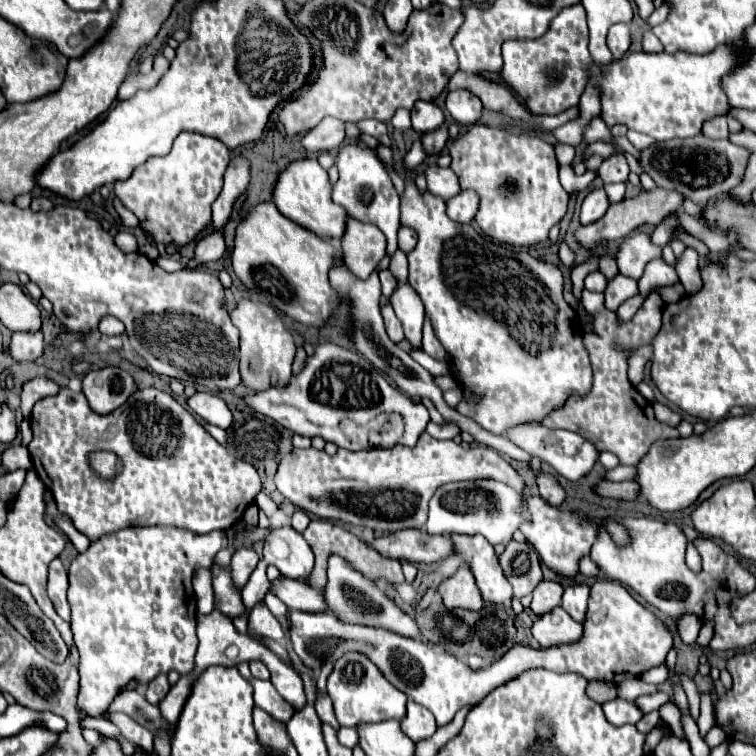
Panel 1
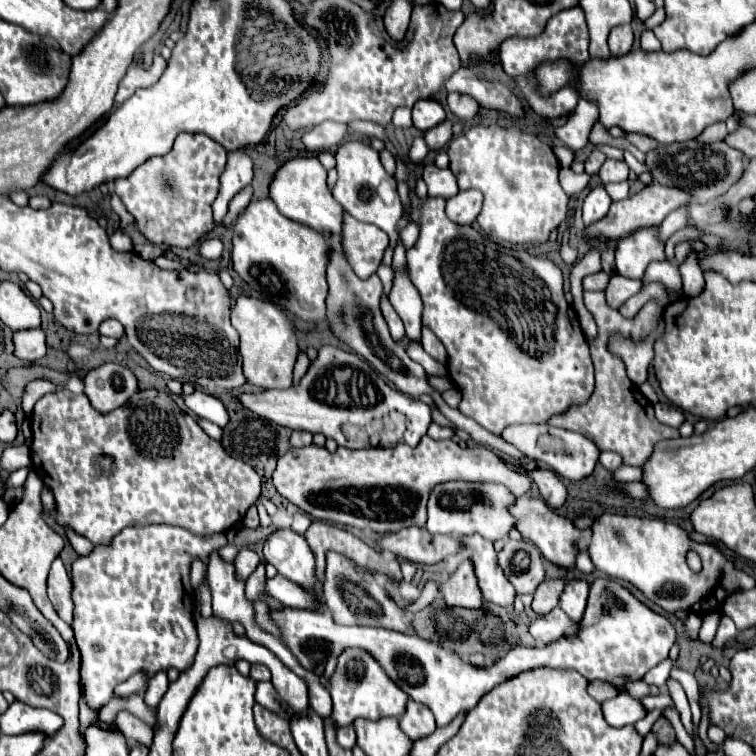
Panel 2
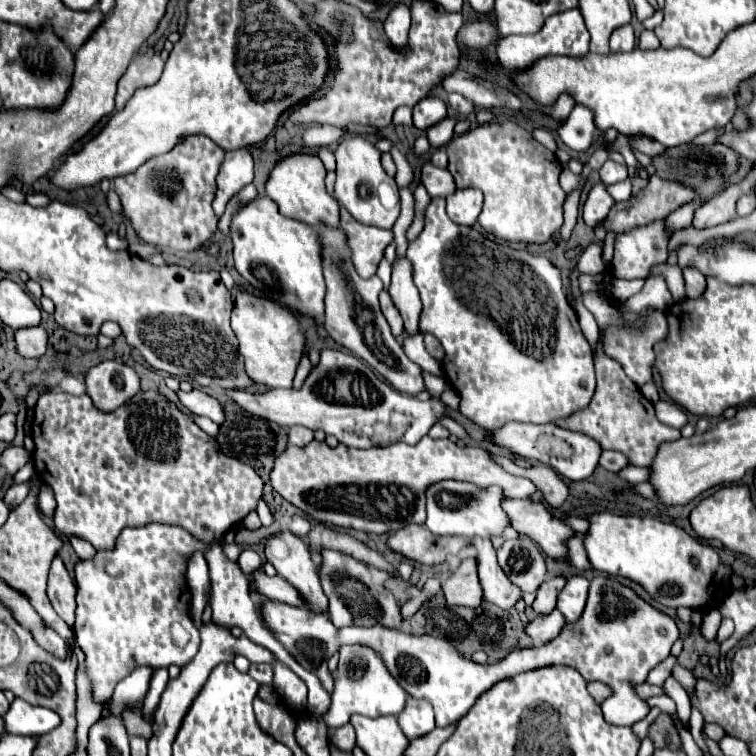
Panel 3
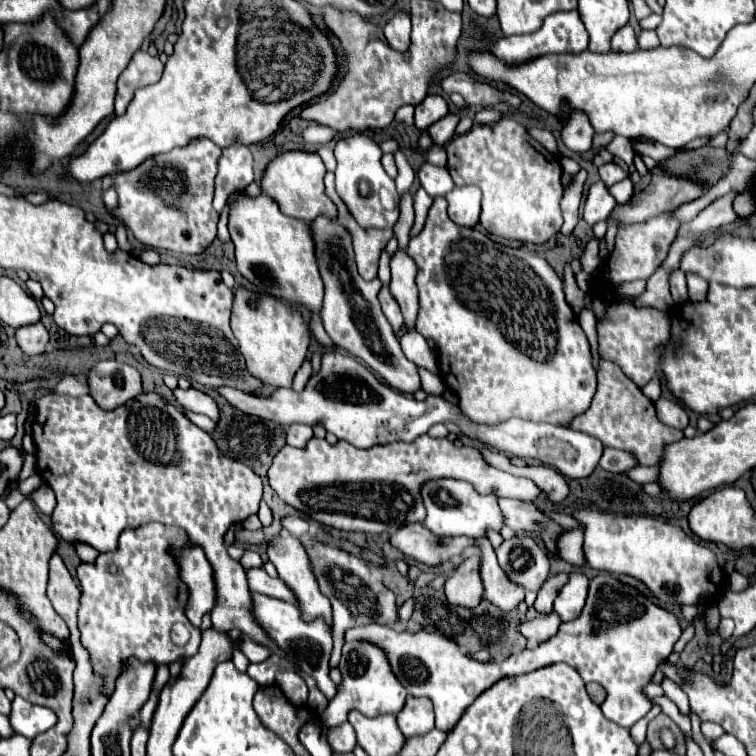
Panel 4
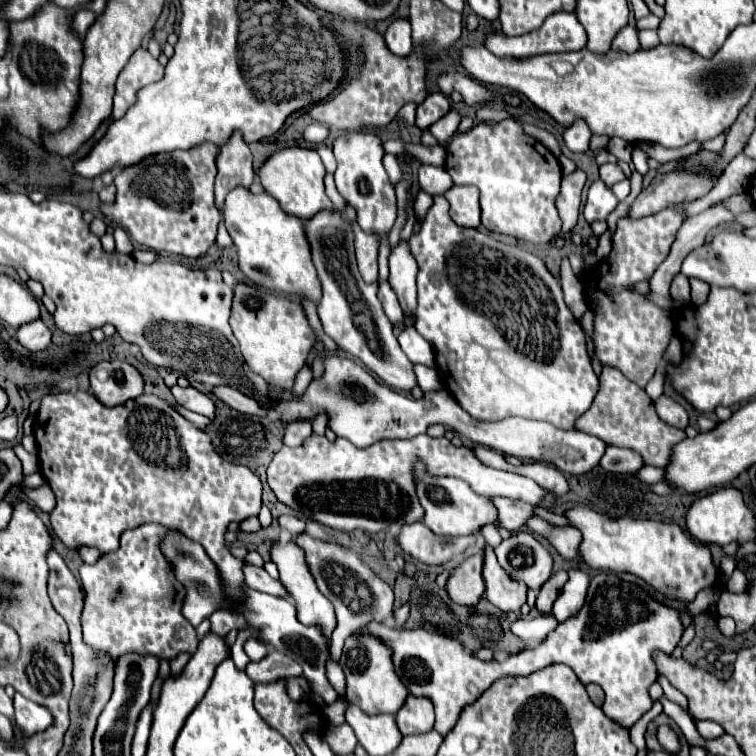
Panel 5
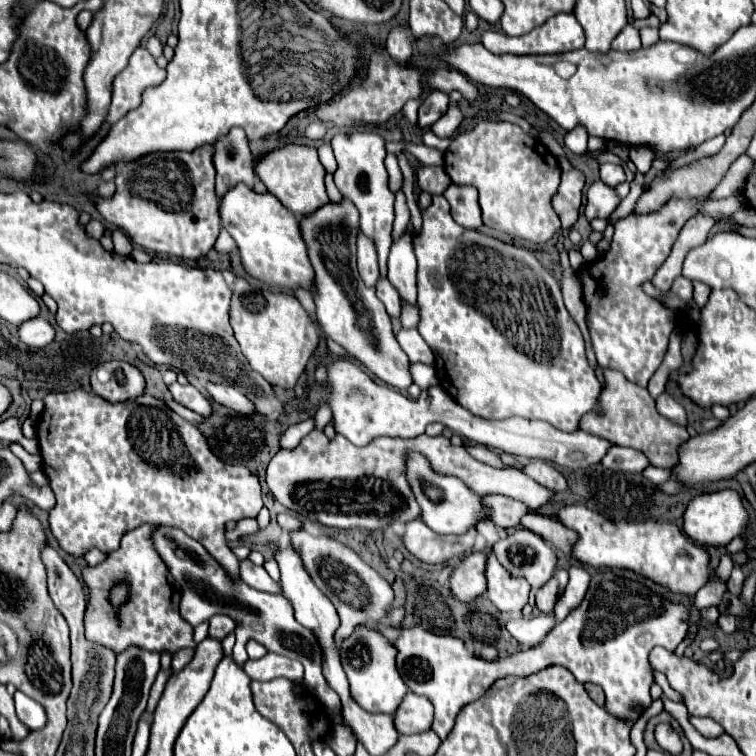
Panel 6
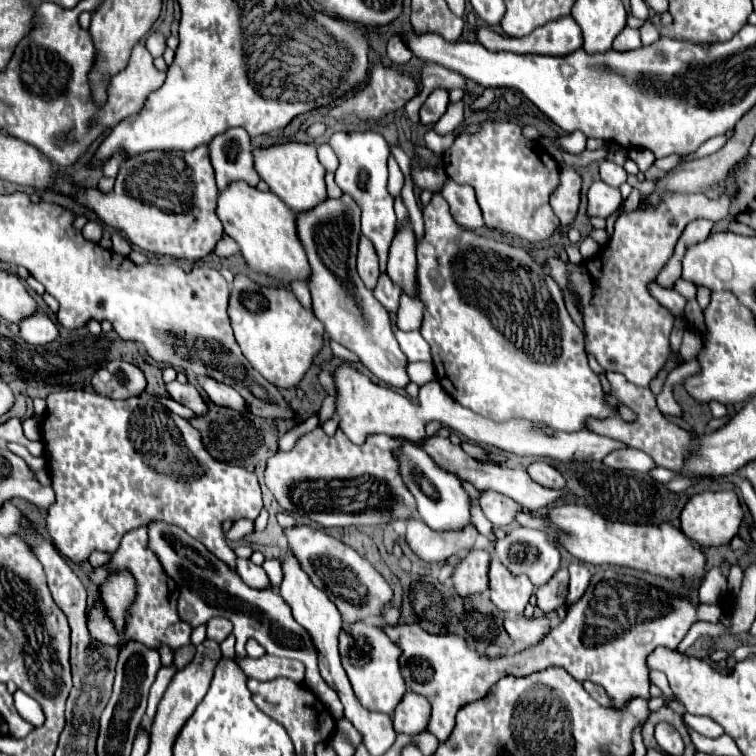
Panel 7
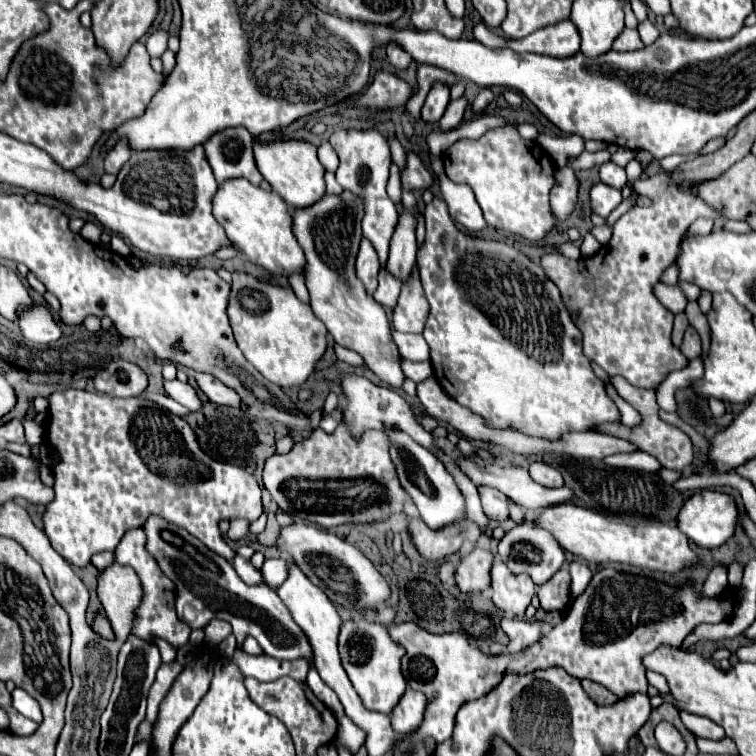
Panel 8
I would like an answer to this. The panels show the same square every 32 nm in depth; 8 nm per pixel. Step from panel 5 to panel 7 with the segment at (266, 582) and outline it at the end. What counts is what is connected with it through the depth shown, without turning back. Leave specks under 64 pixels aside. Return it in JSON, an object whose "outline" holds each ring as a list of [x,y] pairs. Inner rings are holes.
{"outline":[[[238,558],[238,566],[236,566],[238,576],[252,588],[266,588],[266,590],[278,590],[278,586],[272,586],[272,582],[268,580],[266,572],[262,566],[252,564],[250,560],[242,560]]]}

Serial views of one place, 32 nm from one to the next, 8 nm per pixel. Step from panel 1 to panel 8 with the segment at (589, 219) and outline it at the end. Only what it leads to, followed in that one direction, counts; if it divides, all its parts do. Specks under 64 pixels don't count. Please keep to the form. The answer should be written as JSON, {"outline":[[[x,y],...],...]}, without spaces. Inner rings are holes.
{"outline":[[[598,182],[590,190],[590,210],[592,214],[600,214],[602,218],[608,218],[608,214],[622,202],[620,190]]]}

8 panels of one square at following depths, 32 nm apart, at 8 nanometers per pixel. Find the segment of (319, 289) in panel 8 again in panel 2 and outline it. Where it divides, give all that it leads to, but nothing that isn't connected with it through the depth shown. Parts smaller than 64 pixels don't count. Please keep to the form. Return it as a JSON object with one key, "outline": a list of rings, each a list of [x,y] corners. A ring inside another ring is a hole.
{"outline":[[[328,236],[328,242],[332,244],[330,264],[328,264],[328,270],[326,270],[328,286],[330,286],[330,296],[328,296],[328,320],[330,320],[330,324],[332,324],[334,334],[336,334],[340,340],[344,340],[356,354],[364,356],[380,374],[388,376],[388,380],[394,382],[394,386],[396,386],[400,392],[404,392],[404,394],[408,394],[408,396],[414,396],[414,398],[416,398],[416,396],[422,396],[422,394],[432,396],[432,400],[434,400],[434,404],[440,408],[440,412],[442,412],[448,420],[452,420],[460,430],[468,432],[468,434],[472,436],[474,442],[484,444],[484,446],[488,446],[488,448],[494,448],[494,450],[498,450],[502,456],[510,456],[510,458],[520,460],[520,462],[528,460],[528,456],[522,454],[516,446],[512,446],[512,444],[508,444],[504,438],[500,438],[500,436],[496,436],[496,434],[484,430],[480,424],[472,422],[470,418],[464,418],[458,410],[452,410],[452,408],[442,400],[440,392],[438,392],[434,386],[430,386],[426,370],[424,370],[418,362],[414,362],[398,342],[394,342],[394,340],[390,338],[388,326],[386,326],[386,322],[384,322],[384,318],[382,318],[382,314],[380,314],[380,296],[382,296],[382,282],[380,282],[380,278],[378,278],[378,276],[370,276],[368,280],[360,280],[360,278],[352,272],[352,268],[348,266],[348,262],[346,262],[346,256],[344,256],[342,244],[340,244],[340,236]]]}

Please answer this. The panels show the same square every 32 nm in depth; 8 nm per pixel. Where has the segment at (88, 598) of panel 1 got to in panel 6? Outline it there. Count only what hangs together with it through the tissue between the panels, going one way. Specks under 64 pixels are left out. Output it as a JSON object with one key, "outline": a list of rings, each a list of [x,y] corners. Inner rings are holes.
{"outline":[[[142,524],[134,530],[128,530],[122,536],[120,548],[110,552],[104,562],[82,568],[82,580],[90,590],[90,600],[84,612],[86,640],[110,648],[114,654],[120,654],[132,646],[156,654],[166,652],[170,656],[182,648],[196,648],[194,628],[180,616],[182,590],[168,576],[168,566],[154,548],[152,534],[156,528],[156,524]],[[120,582],[126,582],[128,598],[114,606],[110,604],[108,596],[110,590]]]}

